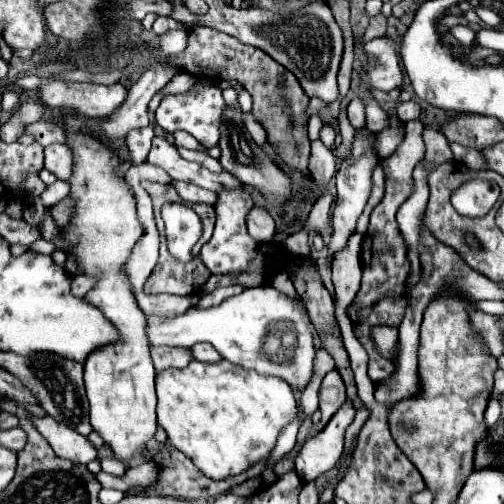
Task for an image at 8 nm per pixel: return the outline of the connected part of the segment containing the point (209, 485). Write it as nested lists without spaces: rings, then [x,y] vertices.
[[[172,450],[172,454],[176,460],[176,466],[160,468],[160,482],[154,488],[164,496],[186,498],[186,500],[212,500],[212,498],[228,492],[232,486],[260,476],[266,466],[266,460],[260,460],[256,464],[252,464],[248,468],[248,472],[244,472],[244,474],[214,482],[212,478],[200,474],[200,470],[196,470],[196,464],[190,462],[188,456],[184,456],[178,450]]]

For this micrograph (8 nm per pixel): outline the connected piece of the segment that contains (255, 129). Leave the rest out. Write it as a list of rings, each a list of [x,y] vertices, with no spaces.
[[[250,112],[246,114],[246,126],[248,126],[248,132],[252,134],[254,142],[256,142],[260,148],[264,148],[264,144],[266,144],[266,132],[264,132],[264,128],[252,118]]]

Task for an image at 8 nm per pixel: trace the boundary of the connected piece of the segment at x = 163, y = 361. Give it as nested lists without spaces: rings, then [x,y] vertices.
[[[160,346],[160,348],[150,348],[150,350],[152,350],[154,368],[158,372],[166,370],[166,368],[184,368],[192,360],[192,352],[190,350],[182,350],[182,348]]]

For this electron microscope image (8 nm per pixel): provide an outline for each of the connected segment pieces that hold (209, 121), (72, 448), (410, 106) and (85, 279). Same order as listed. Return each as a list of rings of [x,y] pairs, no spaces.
[[[210,84],[200,90],[192,90],[176,95],[165,96],[155,112],[156,124],[162,127],[166,132],[176,132],[176,130],[184,130],[188,134],[192,134],[202,146],[212,148],[218,144],[218,126],[222,120],[222,112],[224,112],[224,98],[222,98],[222,90],[216,84]]]
[[[30,416],[30,420],[38,428],[38,432],[48,440],[48,444],[52,446],[56,456],[76,462],[76,464],[88,464],[98,458],[98,452],[90,444],[90,440],[80,436],[78,432],[74,432],[66,424],[60,424],[50,416],[44,416],[44,418]]]
[[[412,100],[398,104],[398,118],[400,118],[402,122],[408,122],[408,120],[418,118],[418,116],[420,116],[420,106],[414,104]]]
[[[80,274],[72,280],[72,294],[74,296],[86,296],[94,286],[96,286],[96,278]]]

